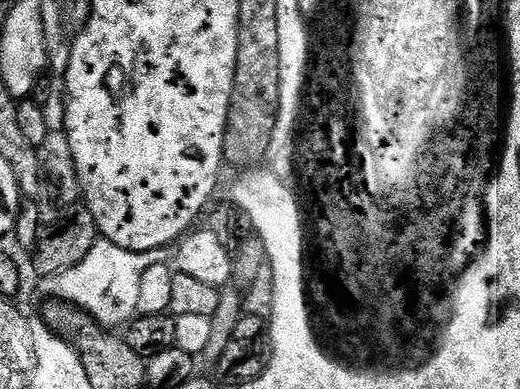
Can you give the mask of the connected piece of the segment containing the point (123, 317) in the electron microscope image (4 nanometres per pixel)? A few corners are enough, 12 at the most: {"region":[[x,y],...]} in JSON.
{"region":[[98,239],[57,296],[101,327],[138,315],[155,260]]}

